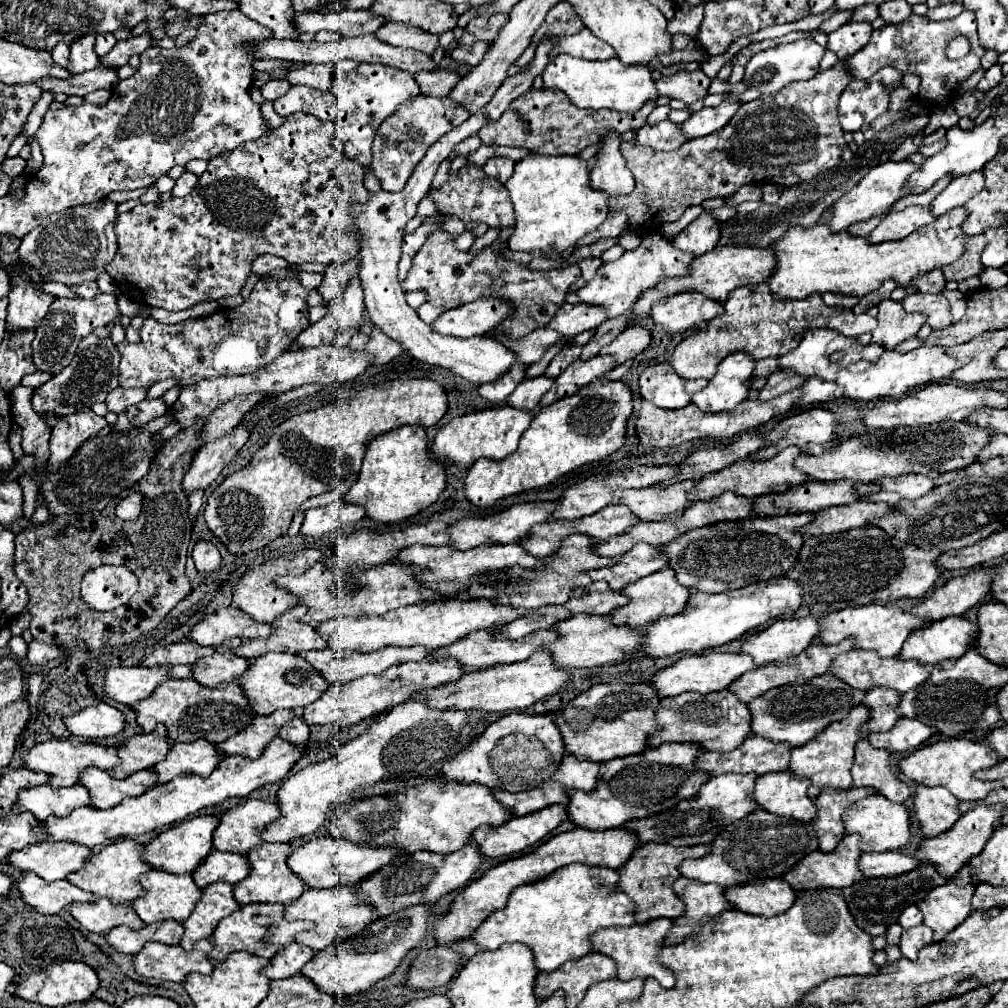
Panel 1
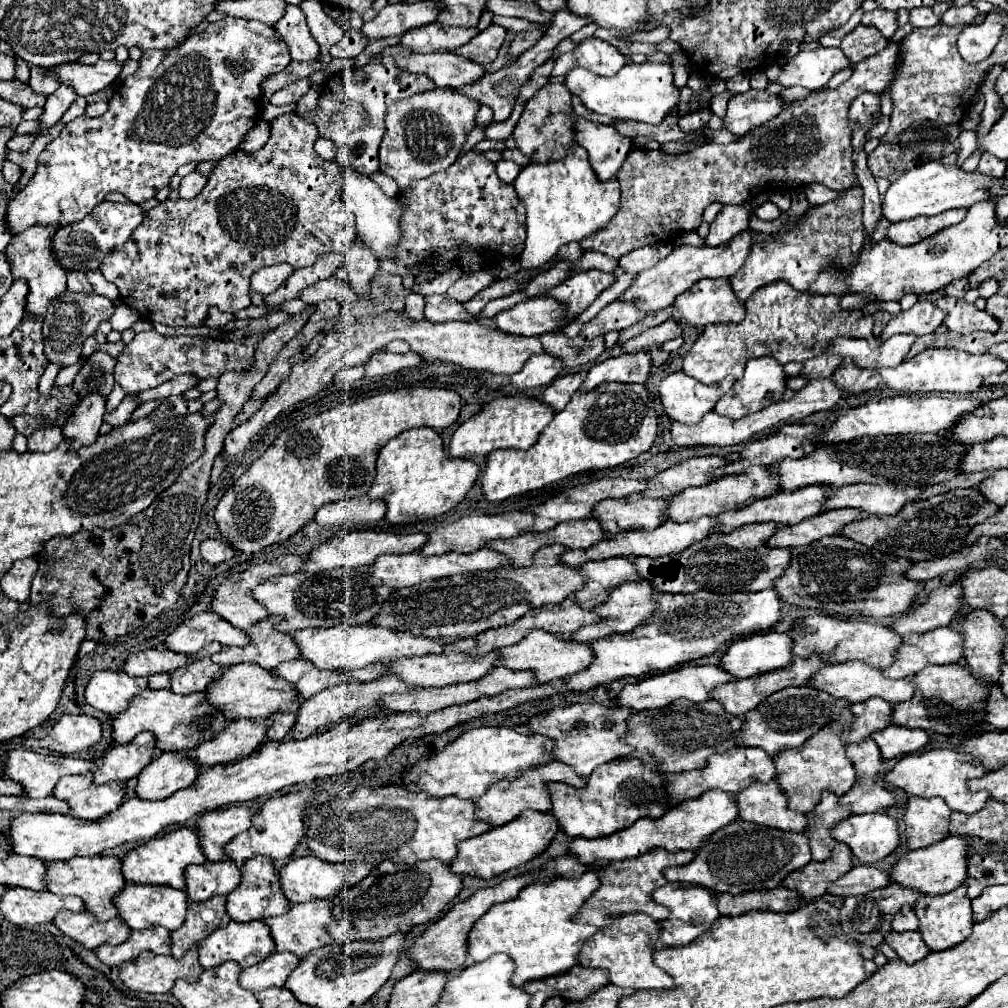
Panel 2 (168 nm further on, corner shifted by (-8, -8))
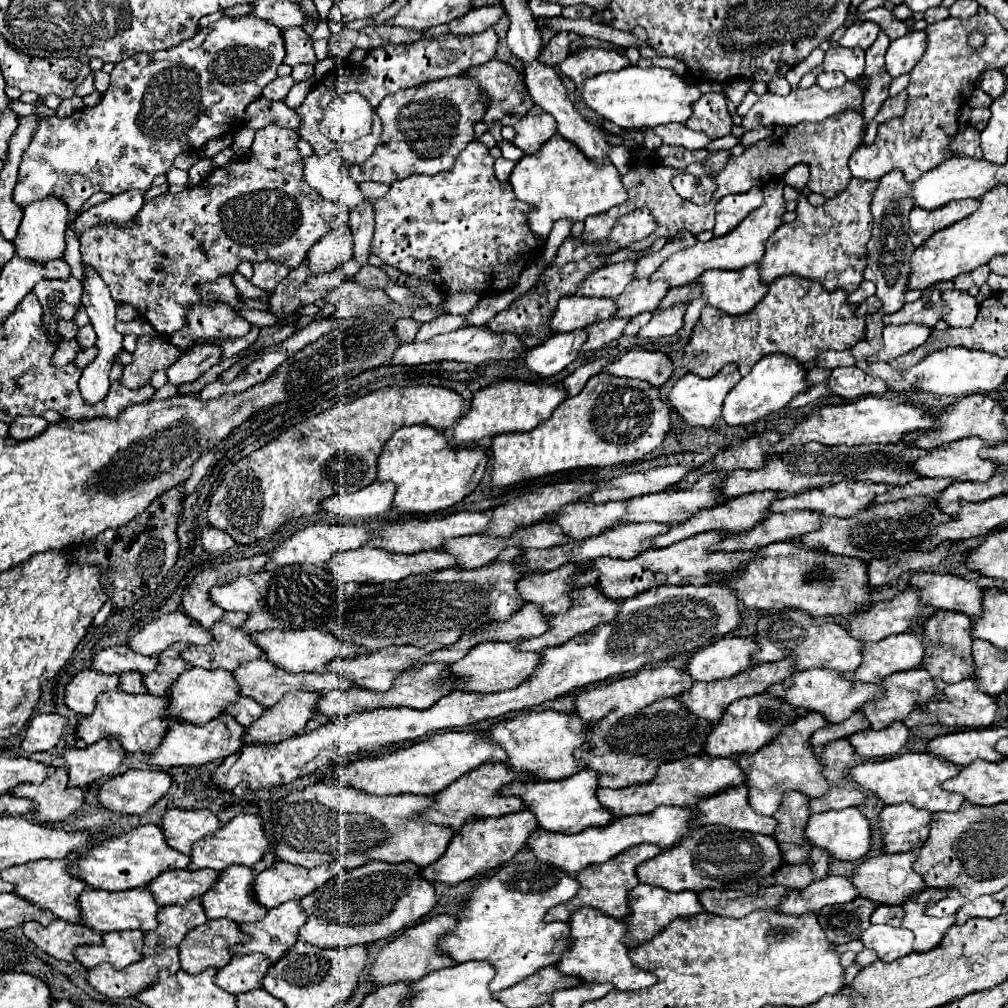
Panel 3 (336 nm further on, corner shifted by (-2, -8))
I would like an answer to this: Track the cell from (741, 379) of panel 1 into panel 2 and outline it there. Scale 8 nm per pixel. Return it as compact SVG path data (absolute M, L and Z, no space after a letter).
M772 358L748 360L746 370L744 370L744 376L742 376L738 382L734 382L734 386L730 388L730 392L724 394L724 396L718 400L718 404L716 404L714 410L716 410L720 416L734 418L734 420L736 420L736 418L742 418L742 416L746 416L746 414L758 412L758 410L770 406L772 402L778 402L778 400L780 400L782 392L786 390L784 382L786 382L786 374L784 374L782 366L780 366L776 360L772 360Z

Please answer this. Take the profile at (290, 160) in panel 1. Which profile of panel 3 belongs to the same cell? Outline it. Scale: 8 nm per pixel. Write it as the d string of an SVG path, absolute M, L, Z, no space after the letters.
M266 126L262 130L256 132L256 140L252 144L252 160L236 160L236 162L230 162L228 166L222 166L222 168L216 168L206 180L202 180L202 184L198 186L188 186L184 192L180 194L172 194L172 192L164 192L148 202L144 202L142 210L138 212L138 216L134 216L134 220L130 220L128 224L98 224L86 232L80 234L80 254L82 254L82 262L90 264L100 276L102 280L106 282L106 286L110 288L110 294L112 294L112 300L114 302L124 302L124 304L132 304L138 314L142 318L146 318L162 336L168 336L180 328L186 326L186 312L188 312L188 306L190 304L198 304L200 302L200 292L198 292L198 284L204 284L204 282L214 282L218 280L220 276L224 274L232 274L232 270L236 270L236 266L240 262L266 262L266 260L272 260L272 262L280 262L280 264L286 264L288 268L296 268L308 254L308 250L322 238L326 236L330 230L338 228L338 226L344 226L348 224L348 208L346 204L342 202L330 202L330 200L322 200L322 196L318 196L318 192L314 192L306 180L304 180L304 174L302 174L302 156L298 154L298 148L296 148L296 142L298 142L298 134L294 130L288 130L288 128L280 128L280 126Z

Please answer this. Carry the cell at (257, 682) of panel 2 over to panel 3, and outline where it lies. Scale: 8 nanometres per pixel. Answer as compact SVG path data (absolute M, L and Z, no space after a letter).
M190 668L182 672L182 676L178 676L178 680L174 680L174 684L170 686L170 692L166 694L168 706L162 716L180 722L190 722L190 724L206 724L208 720L220 716L234 700L238 700L238 696L240 696L238 684L228 670Z

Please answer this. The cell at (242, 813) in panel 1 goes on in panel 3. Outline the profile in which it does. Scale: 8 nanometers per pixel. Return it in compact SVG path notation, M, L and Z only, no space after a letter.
M170 808L162 816L160 828L170 848L182 854L192 852L192 844L220 828L220 820L210 810L182 810Z

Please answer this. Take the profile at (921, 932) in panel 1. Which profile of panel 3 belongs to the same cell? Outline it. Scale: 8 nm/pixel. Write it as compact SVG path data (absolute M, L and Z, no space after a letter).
M870 926L862 936L862 944L878 954L878 960L892 962L912 952L914 936L910 930L894 926Z

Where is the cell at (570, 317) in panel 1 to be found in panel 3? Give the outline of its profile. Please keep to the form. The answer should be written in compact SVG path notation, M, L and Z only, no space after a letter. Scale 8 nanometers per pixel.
M632 280L626 290L616 298L618 312L616 318L634 318L646 310L654 312L662 302L662 296L670 290L670 284L662 284L662 280Z

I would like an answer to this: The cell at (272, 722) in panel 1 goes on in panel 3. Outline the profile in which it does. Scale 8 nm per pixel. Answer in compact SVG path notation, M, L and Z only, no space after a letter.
M222 714L214 720L196 726L196 724L170 724L166 730L166 738L162 738L162 744L150 754L148 764L160 766L160 768L172 768L172 766L202 766L220 758L226 758L242 748L242 734L244 726L240 726L232 716Z

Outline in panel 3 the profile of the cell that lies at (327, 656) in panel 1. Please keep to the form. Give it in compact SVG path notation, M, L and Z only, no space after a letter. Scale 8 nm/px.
M260 658L260 660L252 660L248 664L240 664L234 672L234 680L238 680L238 688L242 692L242 696L248 696L252 700L256 700L258 704L262 704L260 700L264 700L264 708L274 706L286 692L290 690L308 690L308 692L324 692L324 690L332 690L334 688L334 674L326 672L326 674L316 674L316 672L304 672L304 674L288 674L280 668L276 668L274 664L270 664L268 660Z

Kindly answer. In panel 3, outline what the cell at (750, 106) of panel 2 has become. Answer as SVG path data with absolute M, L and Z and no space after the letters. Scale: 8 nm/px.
M846 82L842 88L838 90L822 90L816 84L808 90L792 90L788 96L778 96L778 94L764 94L762 100L758 104L754 104L748 112L748 116L744 118L742 126L746 130L754 130L758 126L770 126L770 124L782 124L782 126L794 126L800 122L822 122L830 116L836 116L844 110L854 110L862 114L862 96L864 96L864 88L858 82Z

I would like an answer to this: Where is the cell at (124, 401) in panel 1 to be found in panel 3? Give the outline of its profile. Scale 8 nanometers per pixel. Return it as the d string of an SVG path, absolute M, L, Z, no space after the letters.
M198 344L186 350L168 370L168 380L174 386L194 382L222 358L222 348L216 344Z

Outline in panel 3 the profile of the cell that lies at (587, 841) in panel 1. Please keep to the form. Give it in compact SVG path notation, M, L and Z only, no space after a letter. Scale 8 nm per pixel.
M442 914L442 916L434 916L426 922L420 922L416 926L406 928L400 936L396 936L392 942L388 942L378 952L378 956L374 958L372 968L370 968L370 982L374 986L380 986L380 984L386 986L386 984L396 984L396 982L416 982L434 970L454 966L456 962L436 948L438 938L442 938L442 934L450 932L454 928L454 922L456 922L454 916Z

